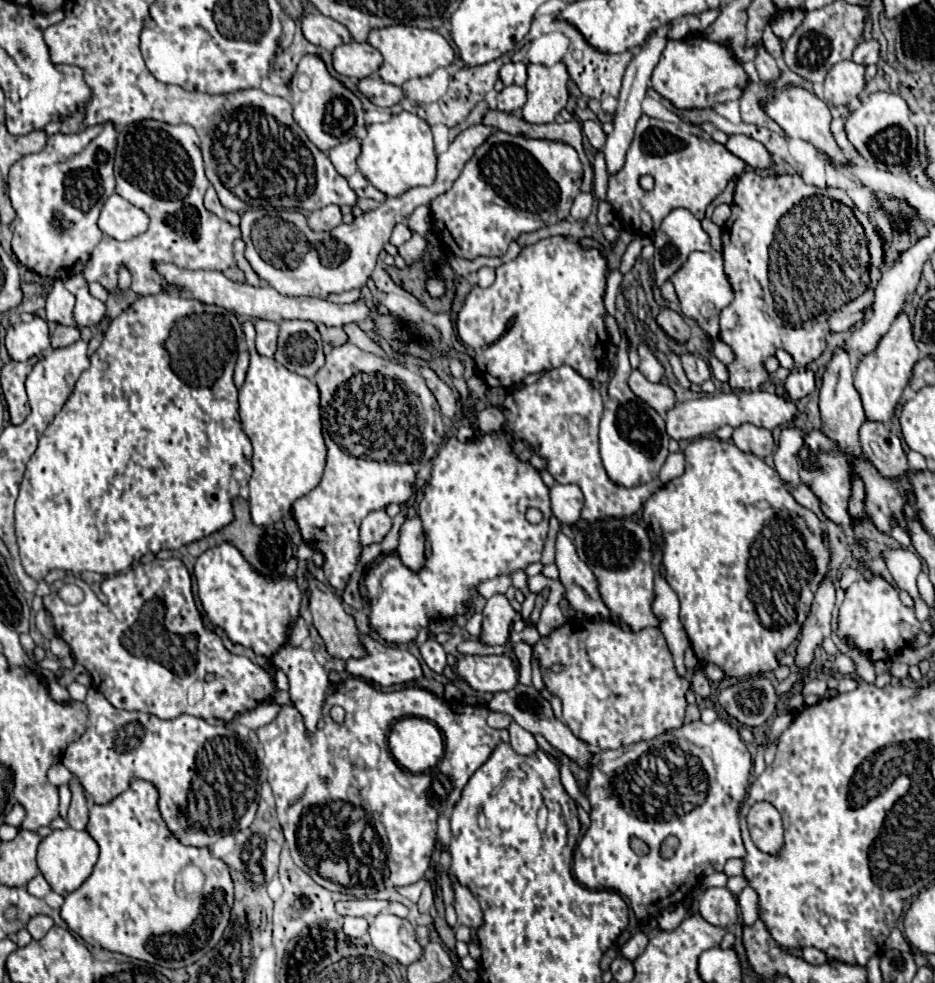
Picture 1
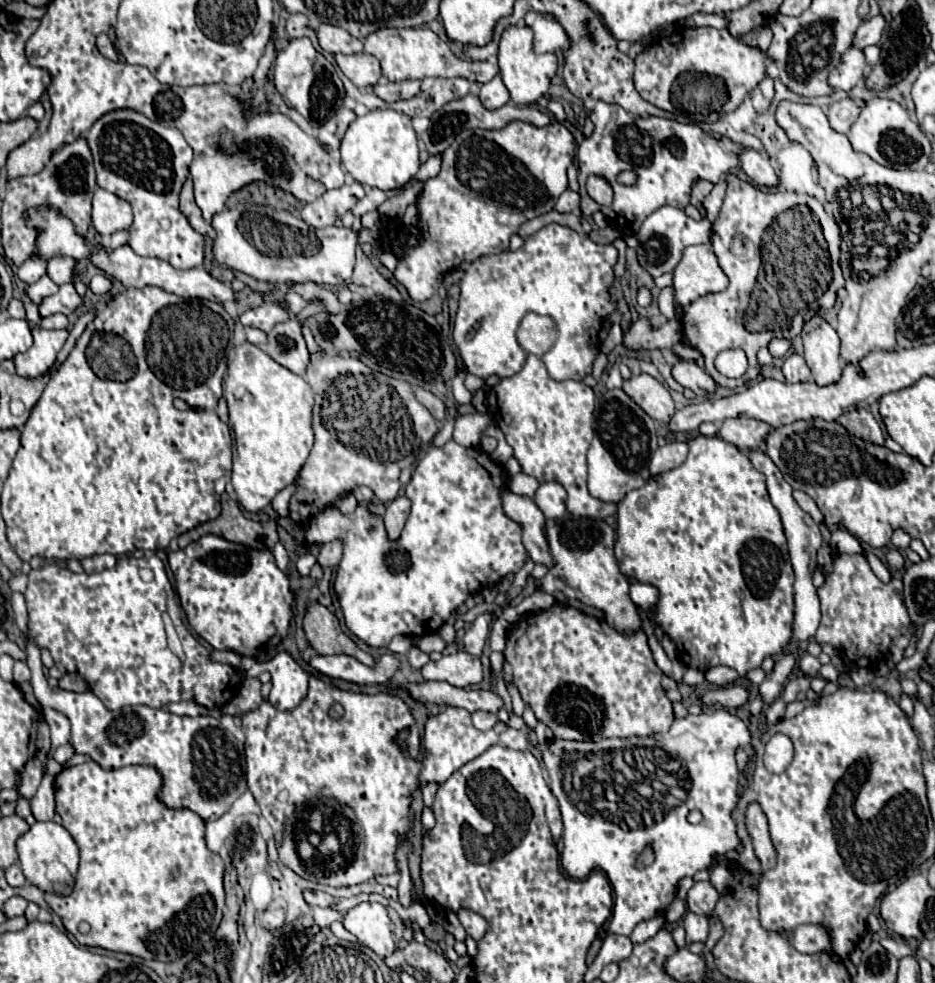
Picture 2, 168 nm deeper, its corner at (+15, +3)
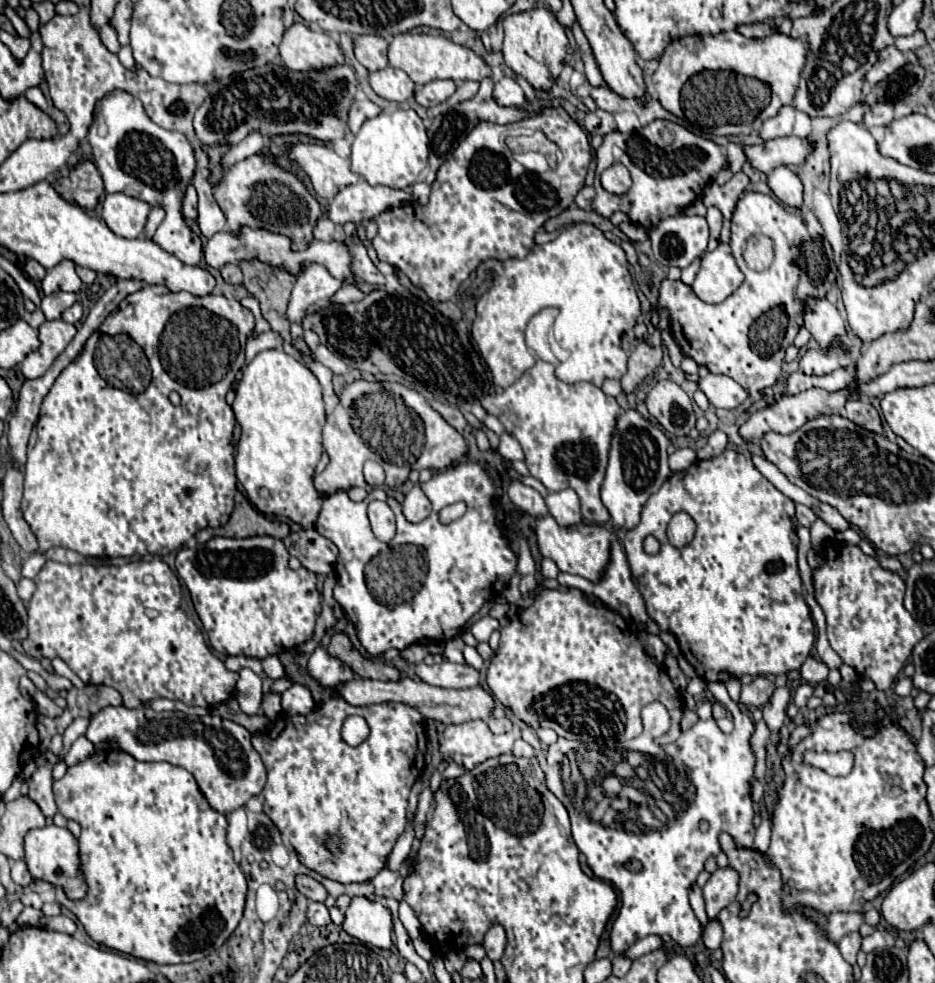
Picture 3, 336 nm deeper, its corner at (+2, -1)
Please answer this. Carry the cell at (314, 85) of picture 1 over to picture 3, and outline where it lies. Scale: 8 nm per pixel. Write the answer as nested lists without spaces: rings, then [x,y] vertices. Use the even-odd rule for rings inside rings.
[[[294,23],[286,33],[284,39],[280,43],[280,57],[284,61],[284,65],[290,71],[310,71],[310,69],[332,69],[334,65],[344,65],[344,55],[338,47],[338,39],[334,39],[332,35],[320,31],[320,29],[312,29],[306,27],[302,23]]]

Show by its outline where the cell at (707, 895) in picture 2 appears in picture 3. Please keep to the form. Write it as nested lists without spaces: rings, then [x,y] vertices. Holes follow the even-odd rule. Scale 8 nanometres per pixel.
[[[716,869],[708,883],[702,887],[708,919],[716,919],[718,913],[730,905],[738,893],[738,873],[734,869]]]

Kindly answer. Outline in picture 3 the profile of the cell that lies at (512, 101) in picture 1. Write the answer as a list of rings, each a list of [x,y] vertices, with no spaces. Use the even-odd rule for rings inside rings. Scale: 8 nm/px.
[[[506,75],[494,85],[494,99],[502,107],[522,107],[526,103],[522,87]]]

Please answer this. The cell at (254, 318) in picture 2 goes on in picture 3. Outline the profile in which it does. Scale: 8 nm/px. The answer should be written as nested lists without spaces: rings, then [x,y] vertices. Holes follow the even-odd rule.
[[[308,265],[306,271],[296,279],[296,285],[292,289],[292,297],[288,301],[286,319],[290,323],[302,325],[302,319],[306,317],[308,305],[332,297],[342,285],[344,285],[344,281],[334,279],[326,271],[326,267],[322,267],[322,265]]]

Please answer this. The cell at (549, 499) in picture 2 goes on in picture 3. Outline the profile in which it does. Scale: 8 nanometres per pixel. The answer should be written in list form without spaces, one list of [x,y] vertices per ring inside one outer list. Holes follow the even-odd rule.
[[[562,489],[558,493],[550,493],[546,497],[546,505],[550,515],[558,521],[558,525],[576,525],[582,521],[578,495],[572,489]]]

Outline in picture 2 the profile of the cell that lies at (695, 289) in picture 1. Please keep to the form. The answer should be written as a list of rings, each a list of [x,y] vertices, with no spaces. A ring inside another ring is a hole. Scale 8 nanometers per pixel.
[[[711,243],[691,245],[685,249],[683,259],[673,271],[675,301],[679,305],[687,305],[707,293],[723,291],[727,283],[729,279],[719,267]]]

